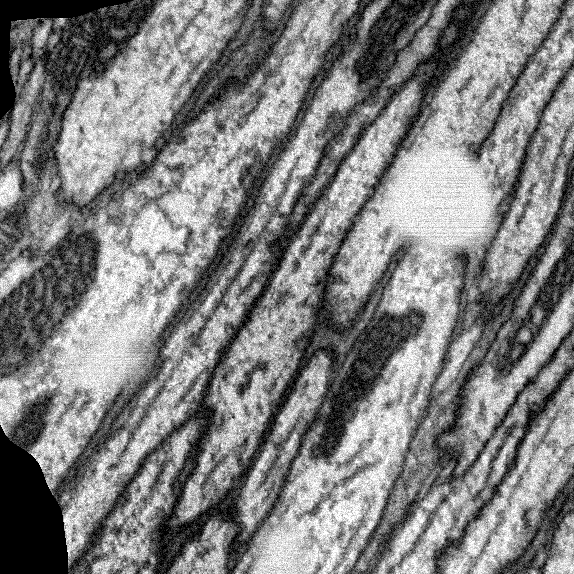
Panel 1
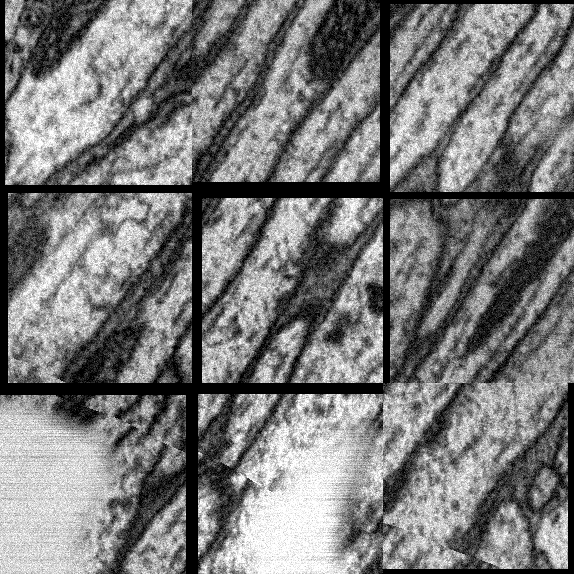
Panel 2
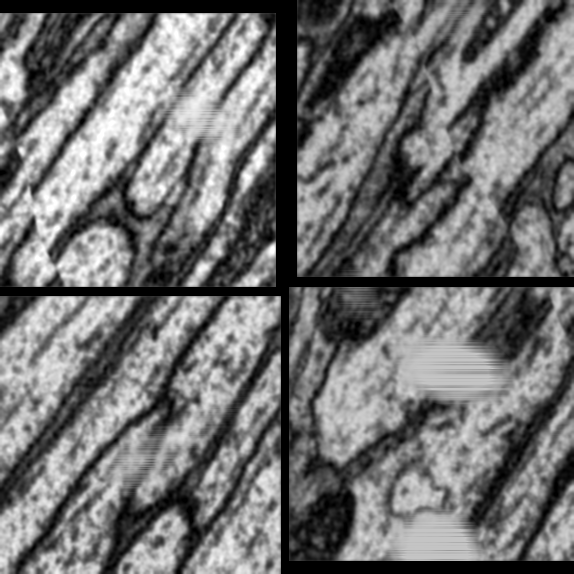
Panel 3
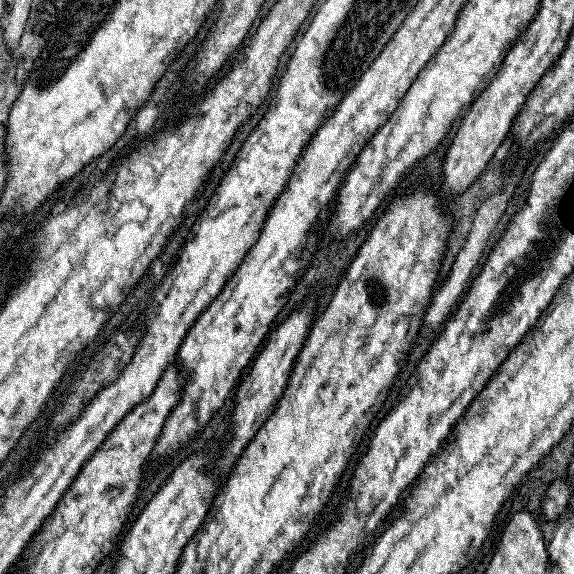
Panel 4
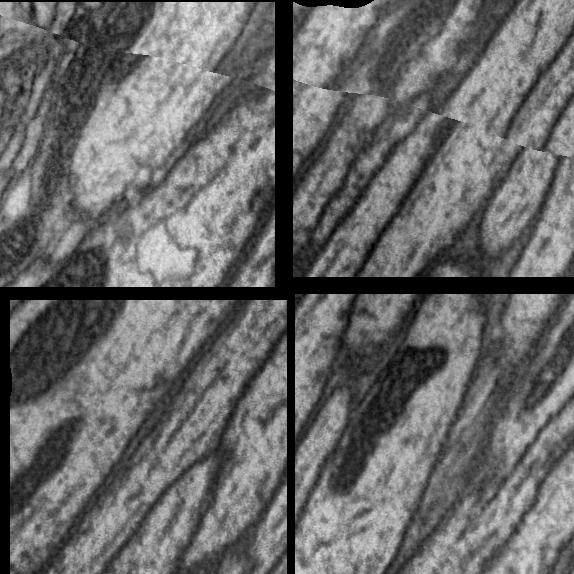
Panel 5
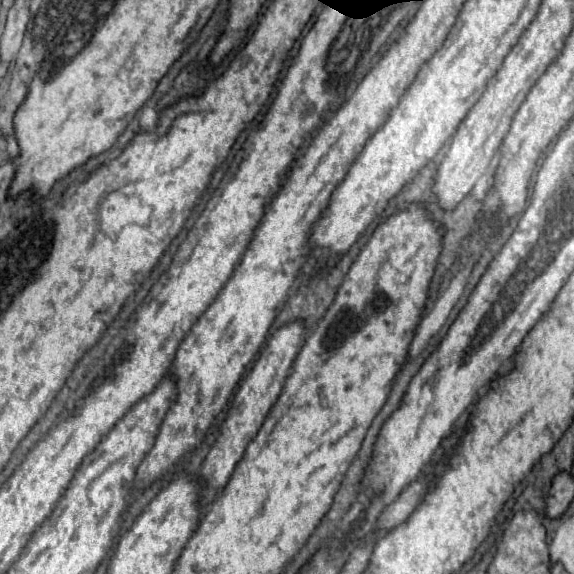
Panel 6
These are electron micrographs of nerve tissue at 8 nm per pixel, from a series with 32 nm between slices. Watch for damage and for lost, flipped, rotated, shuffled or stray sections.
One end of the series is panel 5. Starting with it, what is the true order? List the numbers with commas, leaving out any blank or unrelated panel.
5, 1, 3, 6, 2, 4

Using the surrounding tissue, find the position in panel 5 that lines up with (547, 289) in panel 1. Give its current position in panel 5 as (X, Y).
(572, 329)

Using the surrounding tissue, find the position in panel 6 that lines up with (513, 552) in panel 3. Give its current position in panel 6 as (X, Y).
(220, 269)

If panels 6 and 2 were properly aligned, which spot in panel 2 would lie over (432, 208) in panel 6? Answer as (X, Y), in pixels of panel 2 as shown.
(430, 211)

